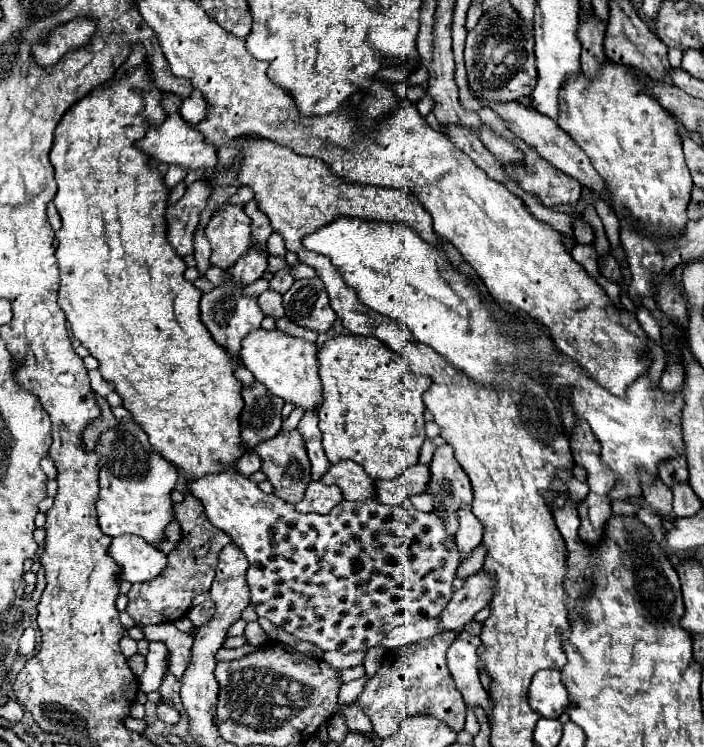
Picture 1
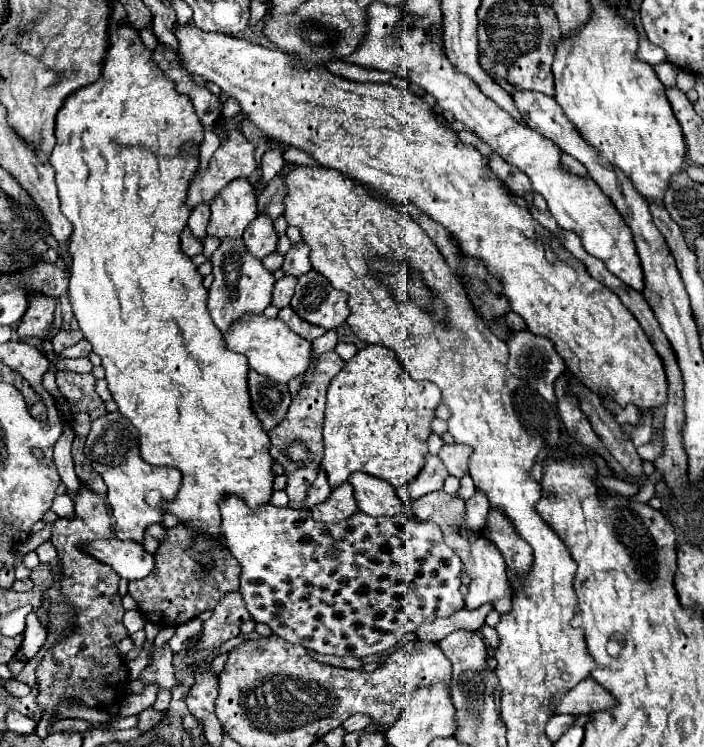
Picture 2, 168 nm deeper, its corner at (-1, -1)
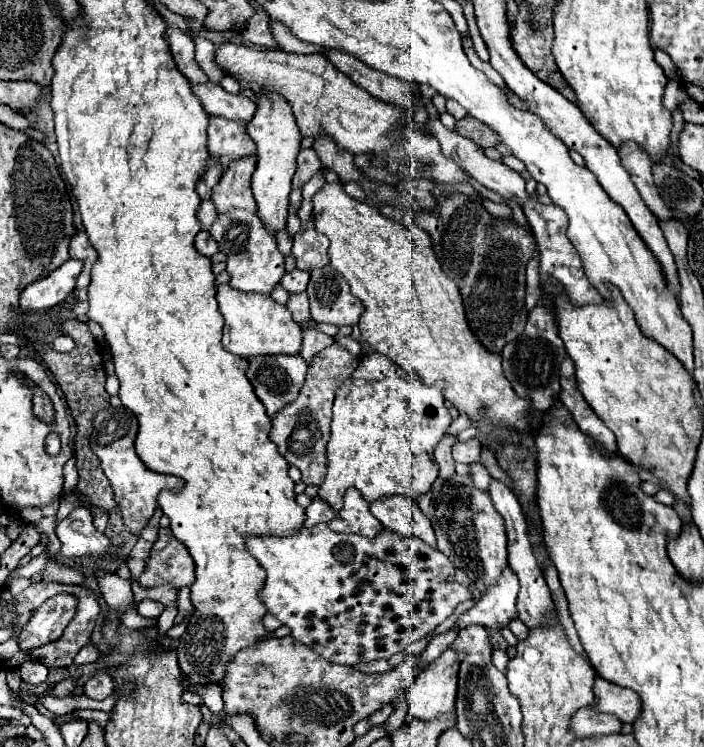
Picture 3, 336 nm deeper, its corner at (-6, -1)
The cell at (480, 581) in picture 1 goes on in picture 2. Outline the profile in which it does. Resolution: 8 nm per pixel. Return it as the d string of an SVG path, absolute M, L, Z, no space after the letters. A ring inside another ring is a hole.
M434 491L434 493L428 493L420 499L416 499L412 503L412 511L414 511L414 517L418 521L438 521L448 545L452 545L452 549L456 549L458 557L462 559L464 571L472 579L468 585L468 593L464 597L464 609L478 609L480 605L488 603L500 615L508 613L512 589L510 589L508 577L506 577L506 563L500 557L500 551L494 545L488 545L488 541L484 541L482 531L472 533L466 529L466 525L464 525L464 501L460 501L456 495L448 495L444 491Z

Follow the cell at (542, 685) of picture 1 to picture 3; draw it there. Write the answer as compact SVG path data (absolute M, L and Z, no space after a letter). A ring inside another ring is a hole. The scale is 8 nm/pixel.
M597 677L593 691L599 697L597 709L601 709L603 713L613 713L623 723L633 723L639 717L641 699L637 697L635 691L617 687L611 681L605 681L603 677Z

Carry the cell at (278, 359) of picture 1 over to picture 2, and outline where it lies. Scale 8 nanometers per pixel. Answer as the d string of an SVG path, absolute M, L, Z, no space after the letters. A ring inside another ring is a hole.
M264 315L244 317L244 321L240 321L240 325L236 325L236 329L232 329L232 333L228 333L224 339L228 347L248 357L248 363L254 371L276 383L288 383L290 379L296 379L310 365L312 343L298 333L292 333L292 329L288 329L288 325L284 325L280 319L266 319Z

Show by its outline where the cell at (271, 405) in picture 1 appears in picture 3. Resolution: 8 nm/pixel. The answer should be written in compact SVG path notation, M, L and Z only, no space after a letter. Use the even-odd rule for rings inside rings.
M259 355L249 359L247 377L255 389L255 395L273 417L279 409L297 399L297 393L305 381L307 363L301 355Z

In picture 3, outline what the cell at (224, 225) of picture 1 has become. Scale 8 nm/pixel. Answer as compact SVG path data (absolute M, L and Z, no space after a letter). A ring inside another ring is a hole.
M257 155L239 157L229 163L229 169L213 187L211 199L217 207L217 213L227 213L229 209L237 207L257 211L255 197L251 193L251 175L255 165L257 165Z

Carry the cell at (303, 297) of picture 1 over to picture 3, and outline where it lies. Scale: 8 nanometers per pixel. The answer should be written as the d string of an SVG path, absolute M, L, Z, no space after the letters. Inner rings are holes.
M331 265L313 269L307 285L311 301L311 317L319 323L357 325L363 313L363 303L351 295L347 281Z

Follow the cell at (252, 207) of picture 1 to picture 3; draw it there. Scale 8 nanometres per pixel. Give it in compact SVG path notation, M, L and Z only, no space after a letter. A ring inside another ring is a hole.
M301 149L297 157L297 171L293 177L293 187L303 187L317 171L321 169L321 161L313 149Z

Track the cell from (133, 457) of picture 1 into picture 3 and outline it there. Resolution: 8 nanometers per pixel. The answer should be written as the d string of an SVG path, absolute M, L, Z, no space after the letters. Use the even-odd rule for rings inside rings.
M107 407L99 411L93 419L93 435L91 435L91 449L99 457L101 467L113 487L115 501L119 505L119 511L123 515L125 527L137 535L153 517L153 511L157 509L157 495L161 489L169 491L181 491L183 481L173 475L161 475L155 471L149 471L143 461L135 453L135 437L137 437L137 419L129 409L125 407Z

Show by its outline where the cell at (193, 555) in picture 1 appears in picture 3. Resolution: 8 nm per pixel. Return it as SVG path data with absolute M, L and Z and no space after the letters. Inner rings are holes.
M159 531L159 537L149 551L149 559L147 559L145 571L139 577L139 583L143 587L157 587L163 583L173 583L177 589L181 589L183 585L191 585L193 581L195 581L195 565L187 547L181 541L177 541L171 533L161 537L161 531Z

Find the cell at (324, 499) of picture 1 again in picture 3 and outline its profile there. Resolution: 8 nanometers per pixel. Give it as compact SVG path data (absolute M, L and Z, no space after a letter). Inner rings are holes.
M349 487L343 495L343 509L337 513L337 517L329 523L329 529L335 533L355 533L355 535L363 535L363 537L377 537L383 527L379 525L379 521L371 515L369 511L369 503L361 497L361 493L357 493L357 489Z

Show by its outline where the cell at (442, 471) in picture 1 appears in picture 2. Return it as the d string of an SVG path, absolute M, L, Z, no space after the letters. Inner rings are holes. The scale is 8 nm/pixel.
M444 445L438 457L442 459L450 475L462 479L468 473L468 469L464 469L464 465L468 463L468 453L470 449L464 449L464 445Z

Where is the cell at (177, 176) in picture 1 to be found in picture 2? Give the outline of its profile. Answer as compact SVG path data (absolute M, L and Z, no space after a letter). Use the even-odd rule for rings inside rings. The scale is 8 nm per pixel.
M178 21L174 23L174 35L178 39L178 61L180 65L190 73L190 75L200 75L206 83L214 83L222 89L222 93L226 93L228 97L236 99L244 117L248 121L252 121L264 137L274 137L290 147L296 147L300 151L306 151L308 155L312 155L322 167L330 167L330 169L336 169L340 171L342 175L350 177L350 179L356 179L368 187L372 187L374 191L382 193L384 197L388 197L390 201L398 201L398 203L414 203L422 213L426 213L430 219L434 219L436 223L444 225L446 231L454 237L456 245L460 247L462 255L466 257L474 257L474 259L480 259L484 261L484 267L488 269L490 275L494 275L500 283L502 283L502 291L504 295L508 297L510 301L510 309L514 313L518 313L528 329L536 335L542 335L546 339L550 339L556 347L556 353L564 359L564 363L568 365L566 369L578 379L582 381L584 385L588 385L588 389L600 393L600 395L610 395L616 403L620 405L628 405L628 403L634 403L640 413L644 413L644 409L660 409L666 405L666 375L664 375L664 367L662 367L662 361L660 361L660 355L656 353L656 349L652 347L650 339L646 337L644 329L640 327L640 323L636 321L636 317L632 317L632 313L622 305L622 301L616 297L616 293L612 293L610 289L606 289L602 283L598 283L596 279L592 279L588 275L588 271L580 265L580 261L574 261L572 263L572 255L558 245L558 255L556 255L556 261L550 263L546 257L544 257L544 241L542 237L546 235L544 227L532 219L532 213L528 213L526 207L520 207L514 203L514 197L502 187L502 181L496 179L496 177L490 177L490 171L488 171L488 161L484 159L484 155L480 151L476 151L472 145L464 145L460 143L458 135L450 129L446 129L438 119L436 119L436 113L414 93L410 91L400 91L400 89L394 89L390 83L354 83L354 81L348 81L348 79L342 79L338 75L332 75L326 67L320 67L320 69L310 69L304 73L292 73L292 69L288 69L288 65L292 65L292 57L288 57L286 53L280 53L280 51L274 51L274 49L266 49L262 45L254 45L246 39L240 39L240 37L232 37L232 35L226 35L226 33L208 33L208 31L202 31L200 27L194 25L194 21L186 23L186 25L180 25Z

